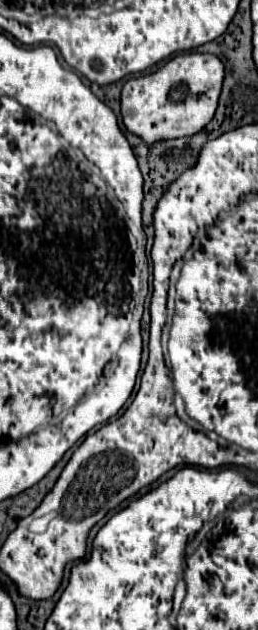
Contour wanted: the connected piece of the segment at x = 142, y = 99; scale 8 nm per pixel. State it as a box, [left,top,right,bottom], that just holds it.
[120,54,224,146]

